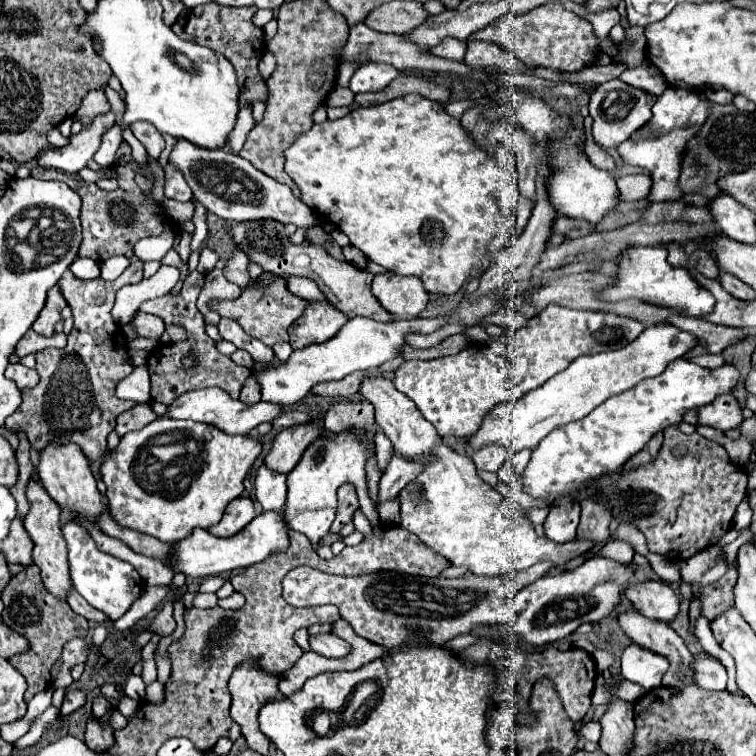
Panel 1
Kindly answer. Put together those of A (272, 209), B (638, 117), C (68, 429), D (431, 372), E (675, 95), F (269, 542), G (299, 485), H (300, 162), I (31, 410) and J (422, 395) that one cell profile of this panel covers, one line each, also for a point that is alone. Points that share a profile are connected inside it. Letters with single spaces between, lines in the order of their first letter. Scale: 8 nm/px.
A
B
C I
D J
E
F
G
H

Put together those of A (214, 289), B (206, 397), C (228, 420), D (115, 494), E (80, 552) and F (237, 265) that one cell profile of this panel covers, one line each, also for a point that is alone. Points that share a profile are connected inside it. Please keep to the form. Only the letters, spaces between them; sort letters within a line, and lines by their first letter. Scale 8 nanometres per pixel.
A
B C
D
E
F

